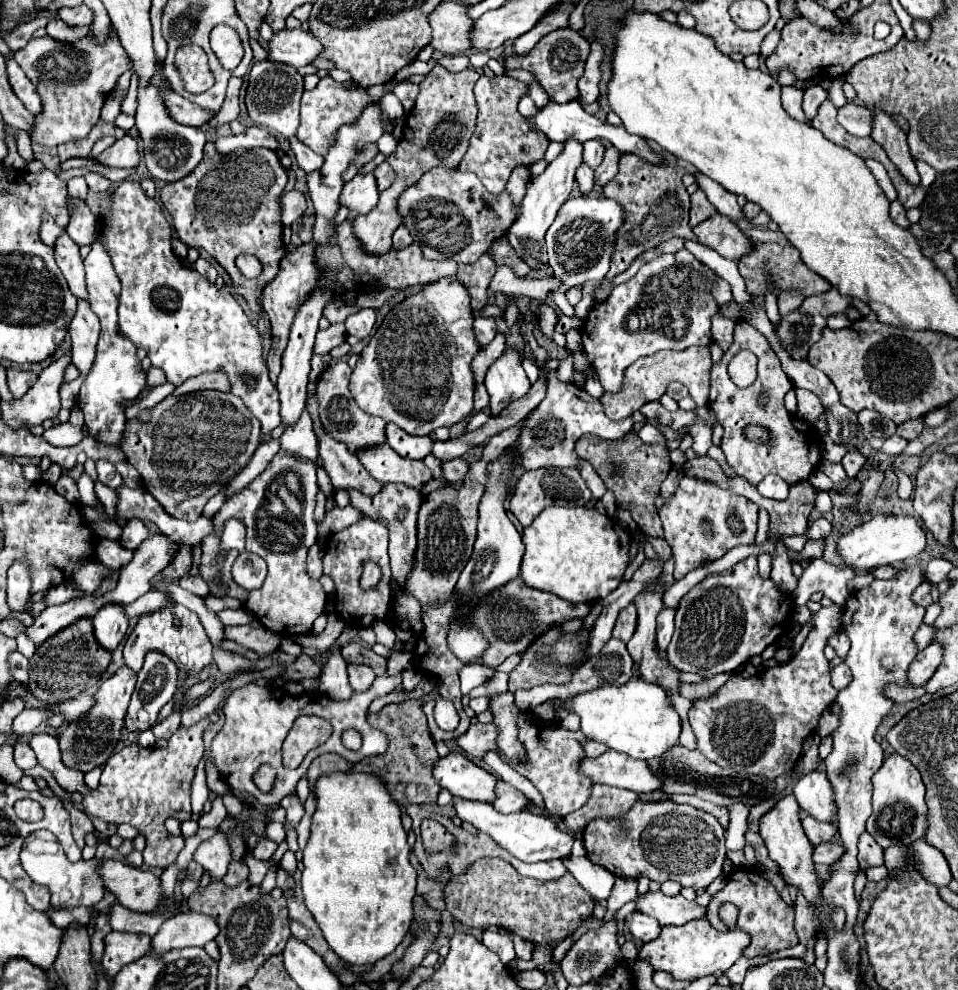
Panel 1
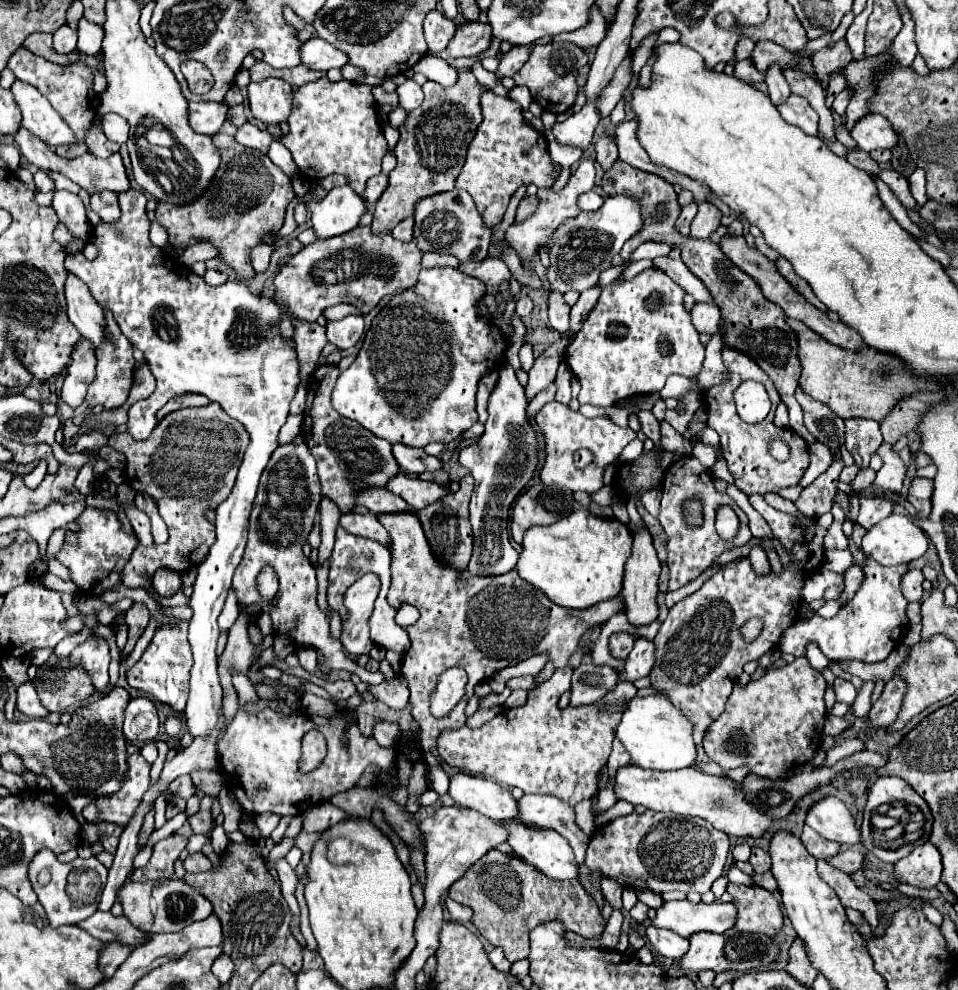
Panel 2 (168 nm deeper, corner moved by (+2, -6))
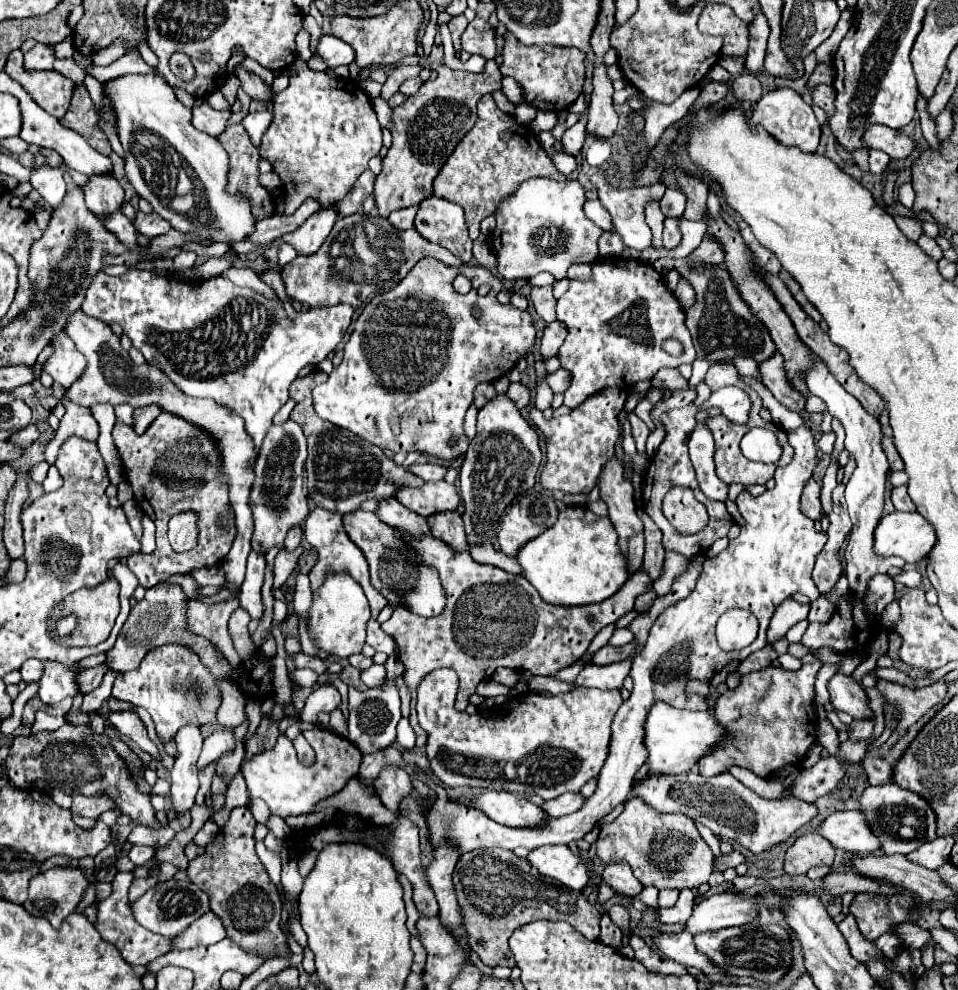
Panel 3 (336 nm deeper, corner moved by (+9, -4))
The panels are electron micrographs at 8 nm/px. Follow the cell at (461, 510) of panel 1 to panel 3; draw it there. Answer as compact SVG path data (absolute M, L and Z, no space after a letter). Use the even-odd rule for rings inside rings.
M445 511L445 513L435 513L433 517L427 517L433 537L445 541L453 551L465 551L465 529L461 515L457 511Z

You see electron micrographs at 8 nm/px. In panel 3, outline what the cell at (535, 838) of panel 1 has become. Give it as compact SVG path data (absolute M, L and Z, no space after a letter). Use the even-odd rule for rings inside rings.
M543 845L529 853L529 863L539 873L557 879L569 889L583 891L591 879L589 867L567 845Z

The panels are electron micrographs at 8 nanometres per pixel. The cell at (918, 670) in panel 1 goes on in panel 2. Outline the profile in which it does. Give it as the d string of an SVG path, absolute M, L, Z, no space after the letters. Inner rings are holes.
M892 677L886 683L880 699L872 705L868 715L872 721L872 727L890 727L898 719L906 689L908 689L908 683L902 677Z

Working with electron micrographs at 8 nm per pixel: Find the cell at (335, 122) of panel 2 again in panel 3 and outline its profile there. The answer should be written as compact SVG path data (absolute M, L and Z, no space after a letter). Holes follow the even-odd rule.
M297 59L293 65L297 69L297 75L291 77L289 87L277 93L277 97L273 99L275 117L265 131L259 147L259 155L273 165L273 173L277 173L283 181L285 215L293 215L305 199L313 197L313 191L317 201L325 201L325 209L329 205L335 205L341 197L349 193L357 177L367 169L367 161L379 155L381 149L381 125L375 117L371 99L359 89L357 81L333 79L327 73L315 73L307 67L303 59Z

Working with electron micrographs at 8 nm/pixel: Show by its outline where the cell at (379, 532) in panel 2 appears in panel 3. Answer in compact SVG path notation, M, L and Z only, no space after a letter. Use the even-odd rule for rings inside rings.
M363 509L343 515L343 527L349 533L349 539L363 551L369 563L371 585L387 599L387 607L391 609L405 607L411 613L421 617L435 617L443 611L447 595L441 587L437 571L431 565L425 565L421 561L415 549L403 541L401 533L385 525L377 517L377 513L369 513ZM389 551L395 551L395 553L389 553Z

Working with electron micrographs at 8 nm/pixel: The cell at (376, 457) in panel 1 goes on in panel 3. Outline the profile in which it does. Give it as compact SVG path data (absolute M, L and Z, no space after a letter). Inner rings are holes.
M437 481L437 483L423 483L415 489L401 489L397 493L397 501L403 503L407 509L415 511L421 517L429 517L441 511L457 511L461 497L455 485Z

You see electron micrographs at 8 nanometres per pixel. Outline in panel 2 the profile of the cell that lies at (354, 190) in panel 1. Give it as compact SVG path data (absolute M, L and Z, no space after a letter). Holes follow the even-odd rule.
M334 187L320 203L310 203L312 227L318 239L328 239L352 231L368 211L364 197L352 187Z

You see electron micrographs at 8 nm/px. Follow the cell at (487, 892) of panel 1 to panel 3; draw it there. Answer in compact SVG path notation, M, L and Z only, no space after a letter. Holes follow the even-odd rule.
M475 849L463 853L455 865L453 883L457 901L463 909L465 927L469 933L469 947L489 967L515 967L507 941L517 927L537 919L567 921L587 939L597 939L599 935L601 913L585 899L583 893L565 889L565 885L561 885L559 881L541 875L527 859L517 857L513 851Z

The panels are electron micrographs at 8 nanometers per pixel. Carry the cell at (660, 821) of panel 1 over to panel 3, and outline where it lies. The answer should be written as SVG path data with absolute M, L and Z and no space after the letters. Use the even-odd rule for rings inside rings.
M639 797L629 799L625 803L623 813L613 823L601 827L597 839L597 855L605 863L621 859L627 861L641 885L653 885L657 889L685 889L685 887L697 889L699 885L707 883L713 873L713 853L709 845L701 839L699 831L693 827L693 821L683 813L661 813Z

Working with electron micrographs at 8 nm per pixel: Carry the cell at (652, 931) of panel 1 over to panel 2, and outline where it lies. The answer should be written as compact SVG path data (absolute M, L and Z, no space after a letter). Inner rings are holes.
M654 925L646 927L646 939L658 955L668 959L678 959L680 955L684 955L684 951L688 951L688 939L668 929L658 929Z

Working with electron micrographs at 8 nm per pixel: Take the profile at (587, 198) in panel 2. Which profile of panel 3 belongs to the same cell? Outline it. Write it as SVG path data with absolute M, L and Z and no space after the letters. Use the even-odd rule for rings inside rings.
M597 199L585 203L585 215L587 215L595 225L599 225L603 231L611 231L611 229L613 229L611 215L607 213L607 209L605 209Z

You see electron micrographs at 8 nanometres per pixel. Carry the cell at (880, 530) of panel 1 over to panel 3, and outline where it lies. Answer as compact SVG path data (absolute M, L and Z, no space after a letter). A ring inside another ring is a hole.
M917 511L883 515L875 529L875 553L881 557L897 555L907 563L919 563L929 557L935 541L933 525Z

